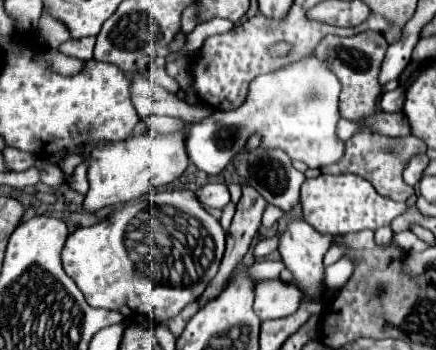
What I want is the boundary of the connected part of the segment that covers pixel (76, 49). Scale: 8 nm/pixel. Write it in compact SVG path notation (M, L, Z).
M70 38L68 42L64 42L58 50L68 54L68 56L74 56L74 58L80 58L80 60L90 60L92 58L92 46L94 46L96 38L80 38L80 40L74 40Z

